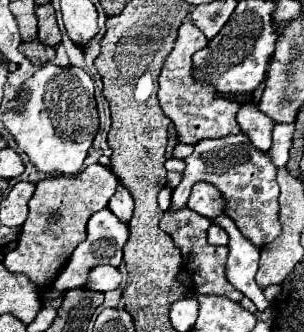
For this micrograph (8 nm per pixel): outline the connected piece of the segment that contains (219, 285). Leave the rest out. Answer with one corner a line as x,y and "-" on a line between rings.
169,208
163,214
159,226
161,226
163,232
167,232
173,238
173,242
181,250
181,254
183,254
183,268
191,274
191,280
193,280
197,292
205,295
226,296
238,303
243,299
244,295
227,282
227,278
225,278
227,248
211,246
207,242
207,230
211,226
211,220
207,220
205,216
199,216
199,214
195,214
193,210
187,210
187,208
181,208
181,210

